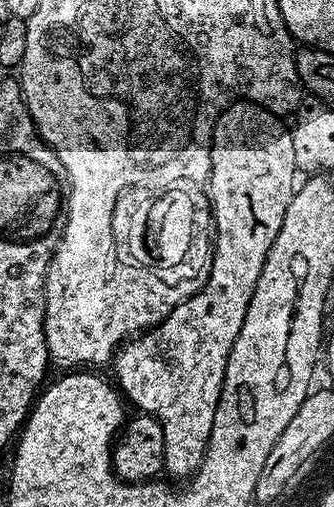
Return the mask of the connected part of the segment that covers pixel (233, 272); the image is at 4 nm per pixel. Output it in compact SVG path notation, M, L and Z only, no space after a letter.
M245 101L231 103L218 116L210 144L208 194L216 234L208 281L195 295L178 303L164 321L123 343L112 360L121 394L127 400L130 398L139 412L152 416L164 429L164 471L167 476L175 475L185 480L198 470L206 455L232 345L240 333L240 325L244 325L244 313L248 313L268 249L272 249L272 241L276 241L276 233L280 233L280 225L284 225L284 213L288 213L288 205L296 190L296 153L292 149L290 127L282 123L285 122L265 107Z

